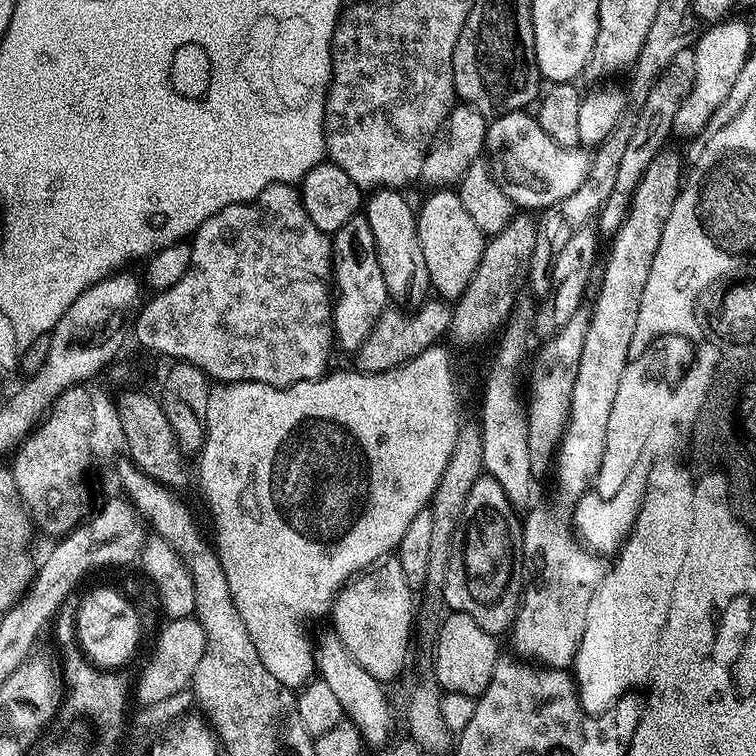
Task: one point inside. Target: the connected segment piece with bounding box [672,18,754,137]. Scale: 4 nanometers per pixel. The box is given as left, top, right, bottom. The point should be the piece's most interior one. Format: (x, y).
(721, 50)

